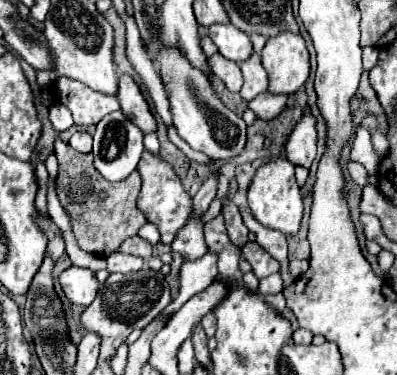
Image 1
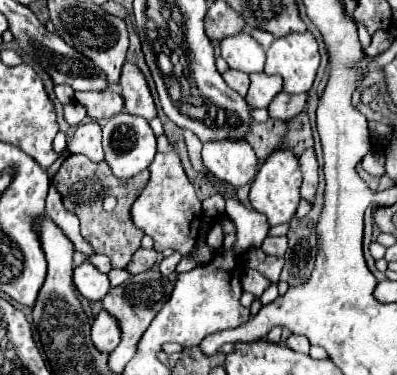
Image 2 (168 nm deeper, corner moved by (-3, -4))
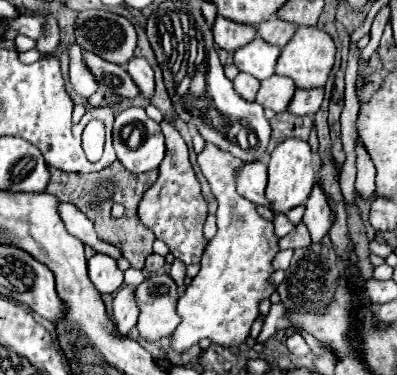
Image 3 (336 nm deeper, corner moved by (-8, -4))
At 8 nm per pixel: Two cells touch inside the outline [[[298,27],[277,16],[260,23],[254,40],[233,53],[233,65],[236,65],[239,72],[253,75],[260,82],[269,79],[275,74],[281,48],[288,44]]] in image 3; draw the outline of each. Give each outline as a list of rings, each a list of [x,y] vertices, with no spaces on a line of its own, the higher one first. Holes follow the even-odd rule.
[[[277,16],[271,17],[268,22],[257,26],[257,37],[275,47],[284,48],[292,36],[296,33],[298,25],[283,21]]]
[[[255,37],[247,46],[235,51],[234,63],[241,73],[253,75],[260,82],[275,74],[275,65],[281,48],[266,43],[262,38]]]

